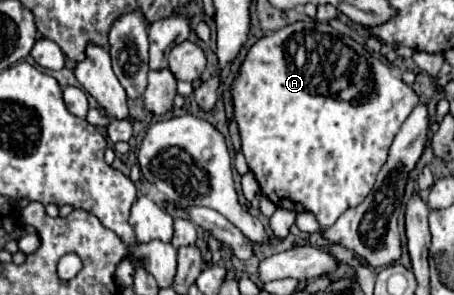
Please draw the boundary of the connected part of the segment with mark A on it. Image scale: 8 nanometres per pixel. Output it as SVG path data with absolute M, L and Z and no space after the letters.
M312 19L308 23L300 21L300 23L286 25L284 29L278 29L272 35L266 35L252 45L250 53L246 55L246 59L240 67L240 75L232 85L232 101L234 101L234 117L238 121L240 137L242 137L242 153L248 161L250 171L256 173L262 193L276 207L284 207L284 209L290 209L296 213L310 211L318 219L320 227L324 229L324 227L330 227L332 223L336 223L336 219L348 207L358 207L366 199L366 195L372 191L376 175L388 159L388 149L390 149L394 135L398 133L398 129L402 127L402 123L406 121L406 117L412 113L412 109L418 105L420 99L414 93L414 89L408 87L388 65L384 65L382 61L378 61L370 53L366 53L366 49L362 45L358 45L354 39L350 39L346 35L338 35L336 29L332 29L328 23L318 23Z

